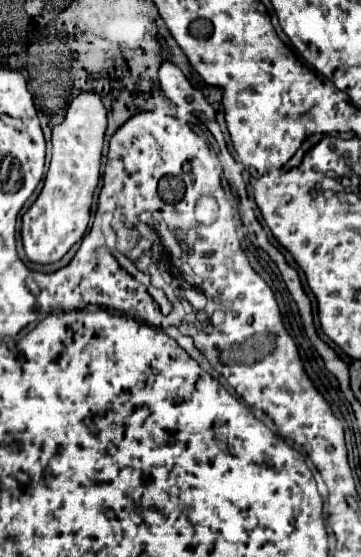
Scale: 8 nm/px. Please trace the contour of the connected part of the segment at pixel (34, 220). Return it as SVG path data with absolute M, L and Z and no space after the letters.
M97 93L77 95L61 125L53 129L53 157L45 177L45 185L37 201L23 215L21 239L27 257L33 263L55 263L59 261L77 241L81 241L93 205L93 193L99 183L103 137L107 127L107 111Z

